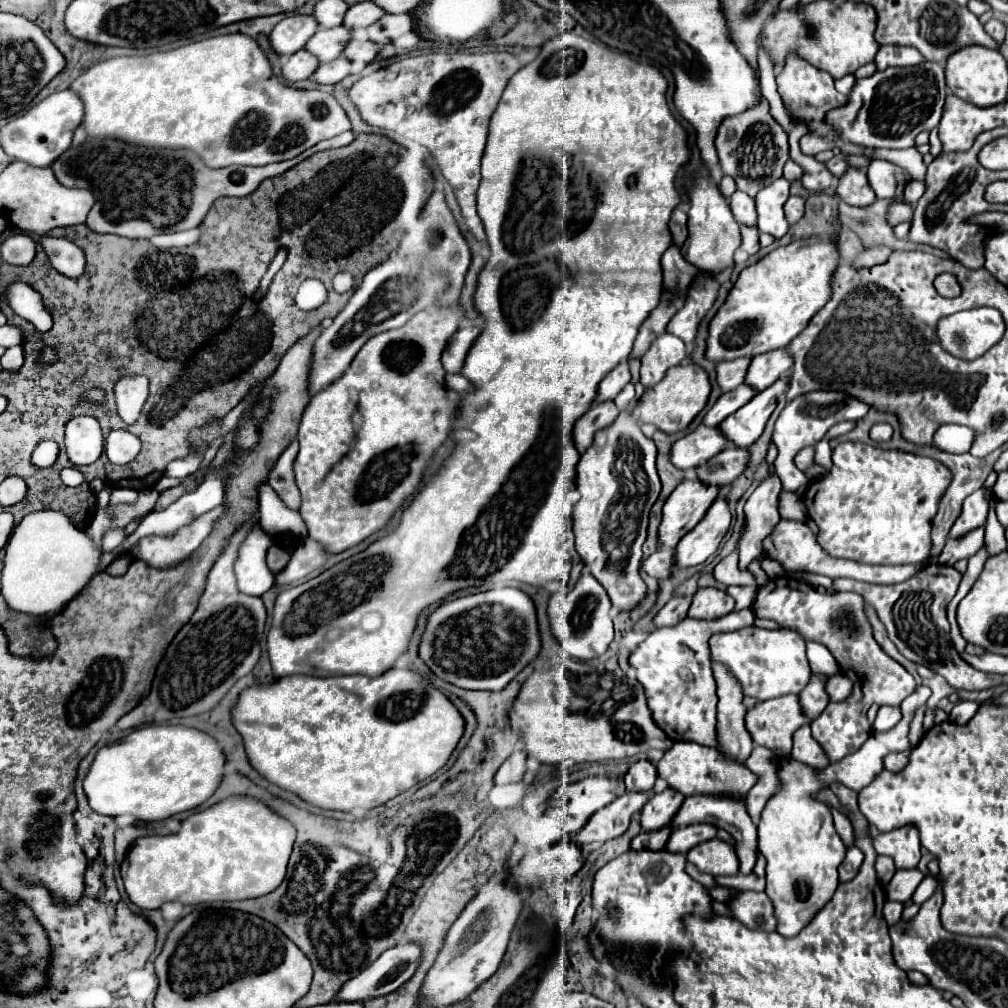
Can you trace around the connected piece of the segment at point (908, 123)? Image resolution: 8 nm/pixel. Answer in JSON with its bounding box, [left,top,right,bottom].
[827,60,945,157]

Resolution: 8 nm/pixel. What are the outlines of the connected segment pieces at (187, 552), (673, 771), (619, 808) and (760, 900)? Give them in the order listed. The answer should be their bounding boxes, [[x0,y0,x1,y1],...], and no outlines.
[[136,508,217,569],[657,742,757,798],[573,790,653,846],[729,892,777,930]]

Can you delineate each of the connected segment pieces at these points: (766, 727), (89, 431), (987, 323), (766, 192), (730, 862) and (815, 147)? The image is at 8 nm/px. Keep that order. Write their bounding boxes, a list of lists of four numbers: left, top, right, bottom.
[[745,696,811,758],[65,416,103,464],[937,308,1005,358],[755,178,789,240],[687,838,739,876],[801,136,843,156]]

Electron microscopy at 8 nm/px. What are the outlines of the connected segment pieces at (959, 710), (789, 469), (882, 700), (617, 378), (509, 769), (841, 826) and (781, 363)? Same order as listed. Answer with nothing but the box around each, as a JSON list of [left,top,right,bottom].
[[949,702,979,724],[773,392,869,492],[753,576,915,762],[593,362,631,404],[493,750,525,784],[829,804,854,847],[745,348,793,392]]

